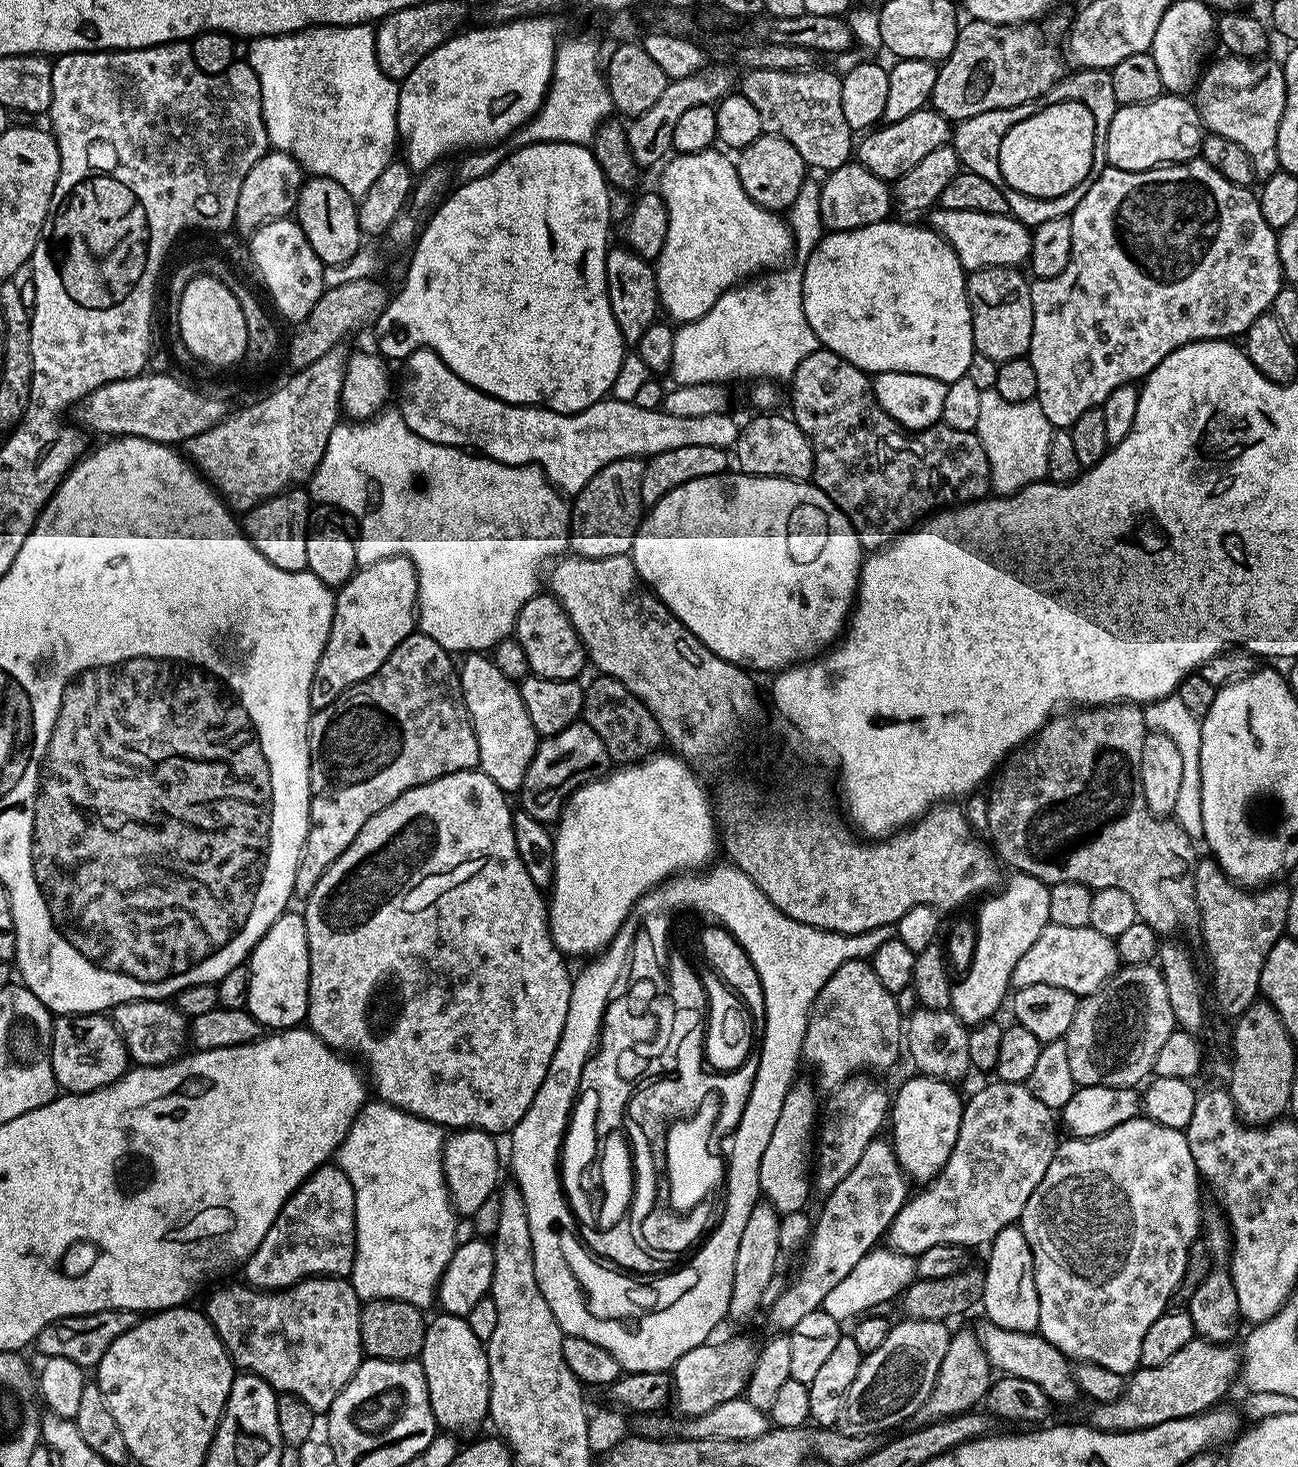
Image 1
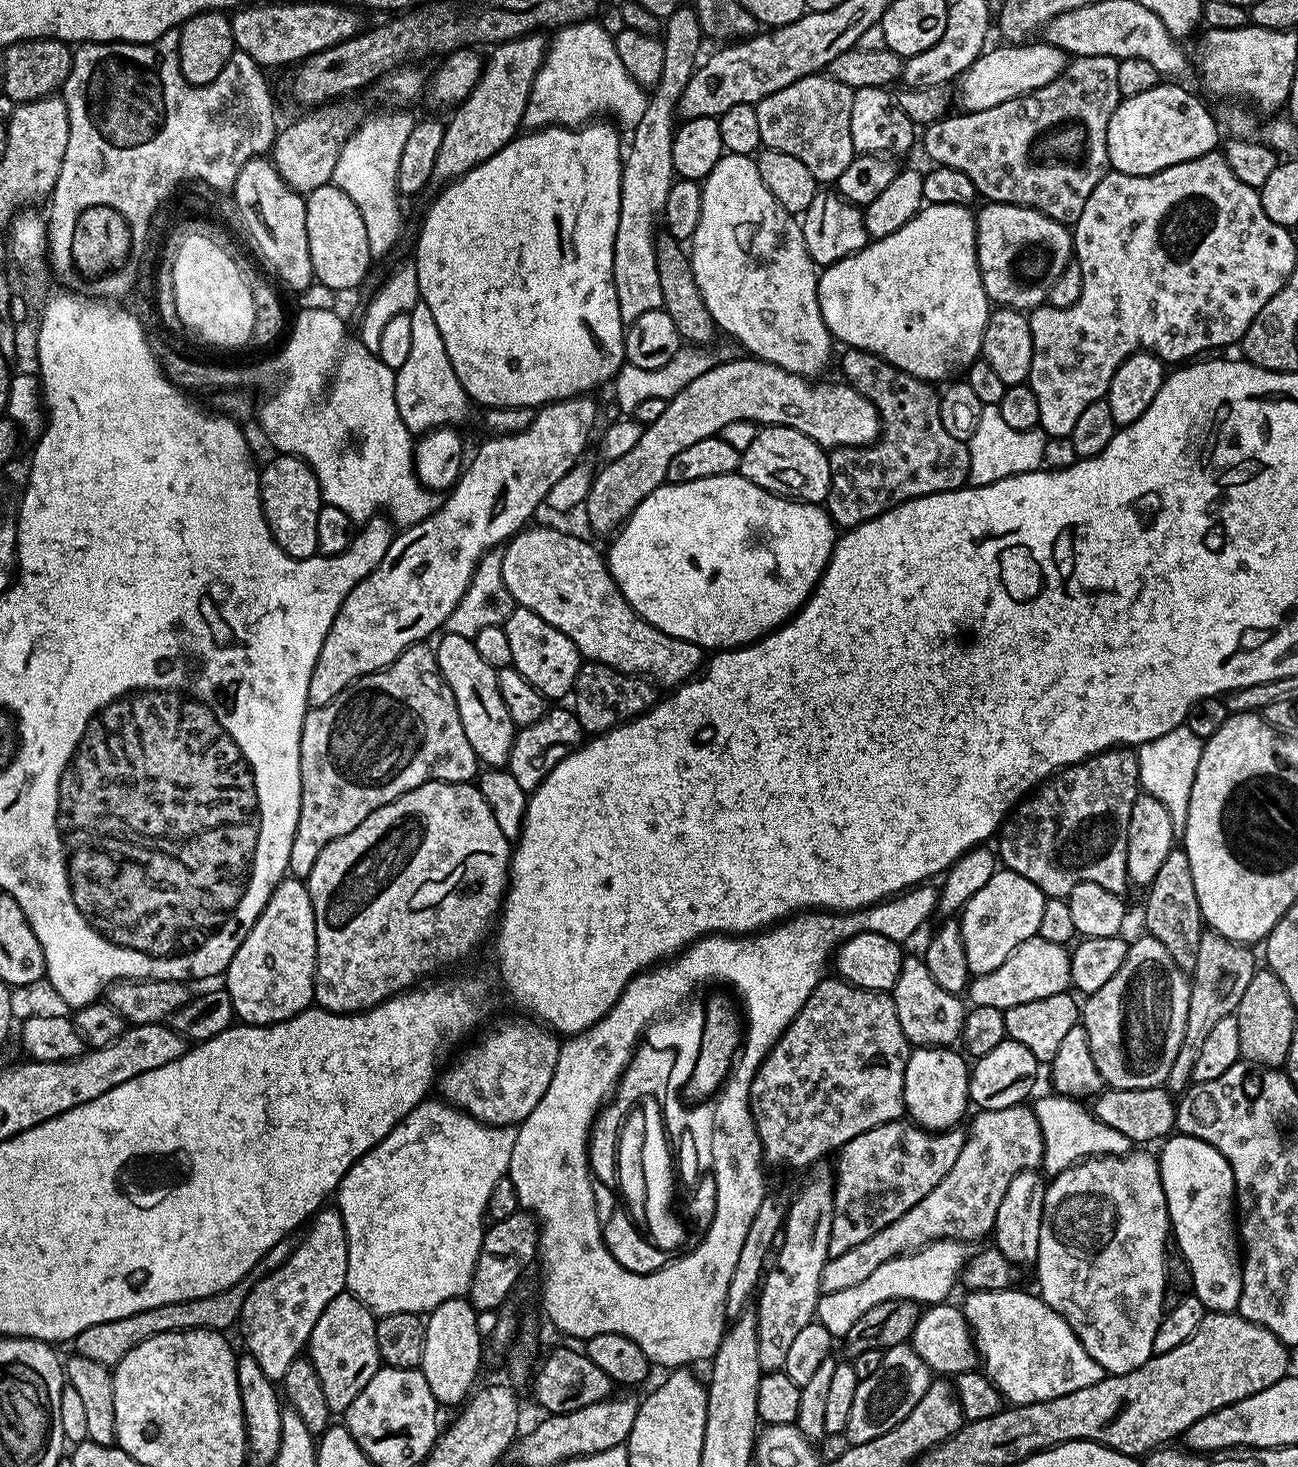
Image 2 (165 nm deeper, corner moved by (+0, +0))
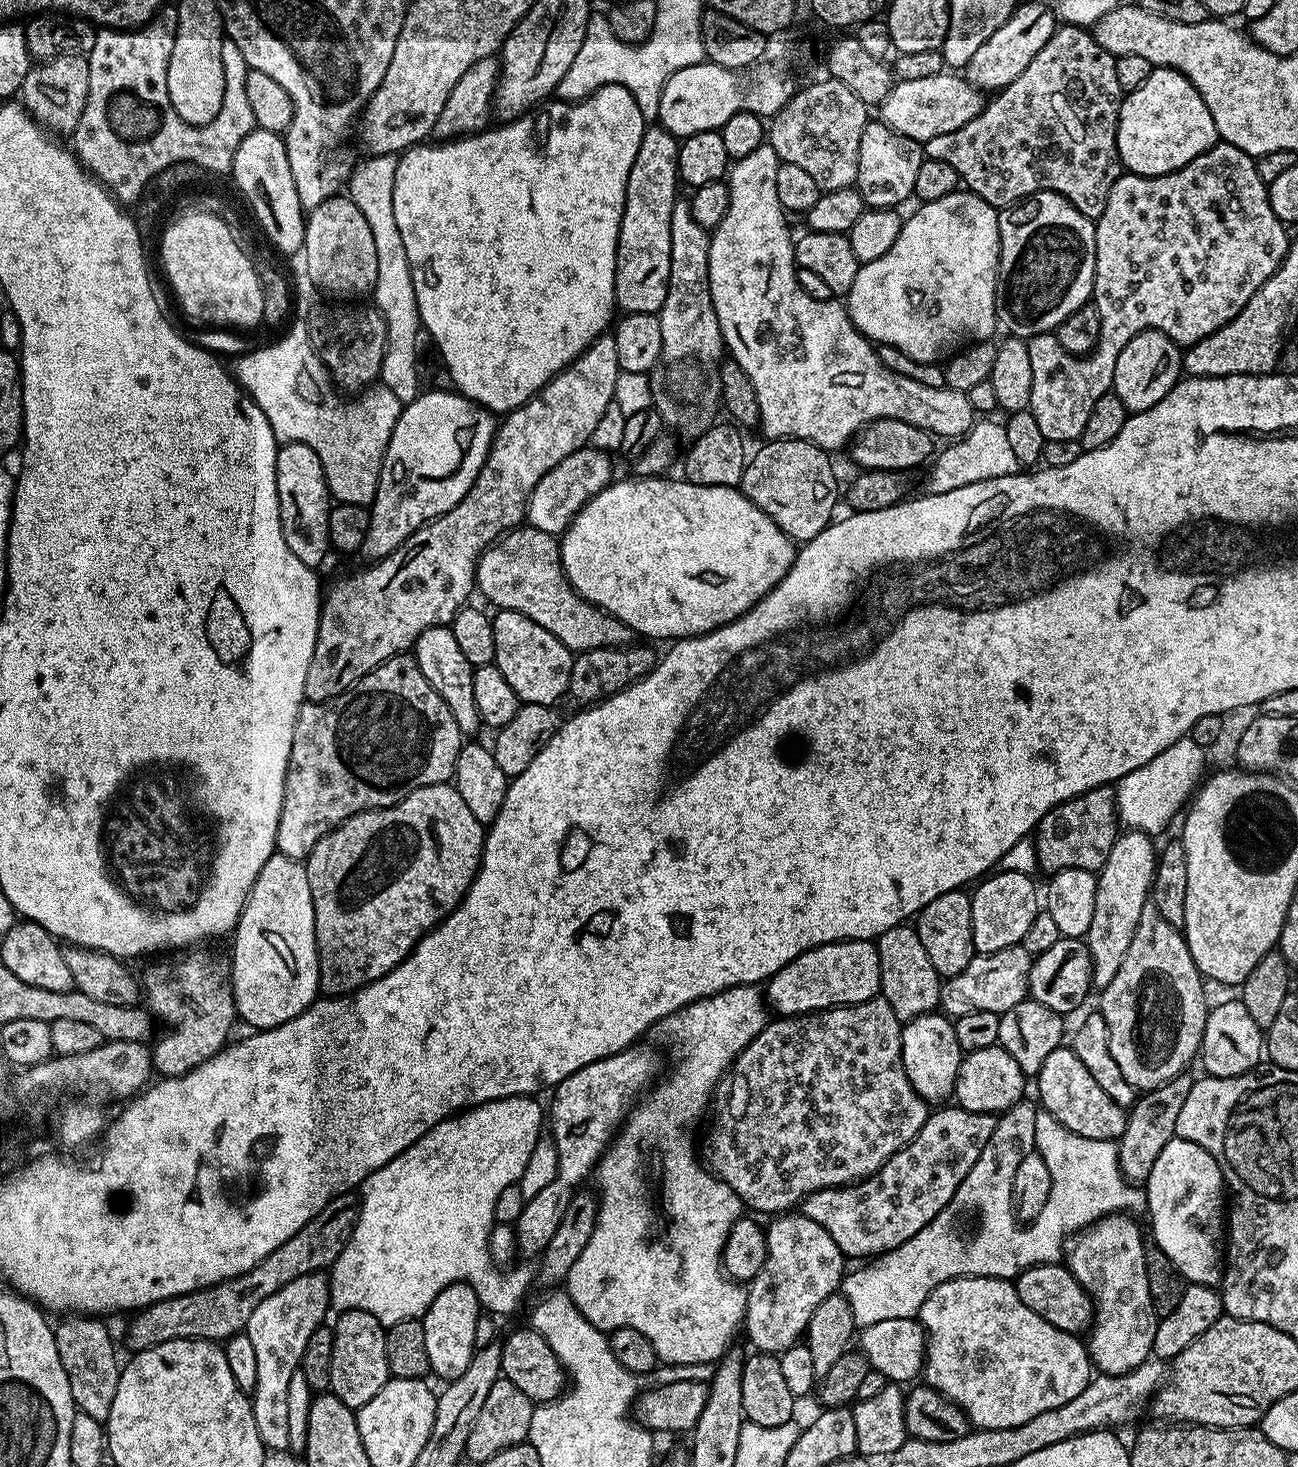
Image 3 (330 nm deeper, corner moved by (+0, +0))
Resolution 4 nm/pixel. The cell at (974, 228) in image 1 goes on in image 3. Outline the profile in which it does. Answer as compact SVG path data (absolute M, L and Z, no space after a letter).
M1036 192L999 209L998 234L1000 257L996 271L996 319L1007 335L1027 338L1043 332L1055 333L1056 327L1066 317L1092 300L1096 273L1096 226L1062 194Z

